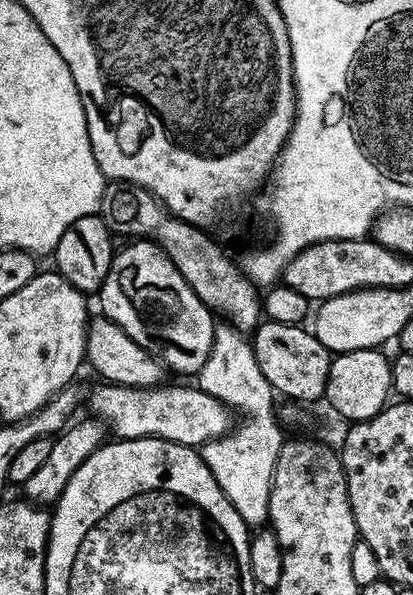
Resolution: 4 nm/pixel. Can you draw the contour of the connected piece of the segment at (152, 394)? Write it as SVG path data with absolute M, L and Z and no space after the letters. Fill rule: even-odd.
M108 382L98 383L98 388L93 393L88 393L87 408L96 419L107 425L108 431L118 440L142 440L144 436L154 436L160 440L170 440L176 444L185 444L188 448L196 449L202 444L208 444L210 440L218 440L226 432L234 427L229 405L224 404L219 398L207 394L201 388L185 384L173 384L170 388L158 386L155 388L132 388L122 384Z

